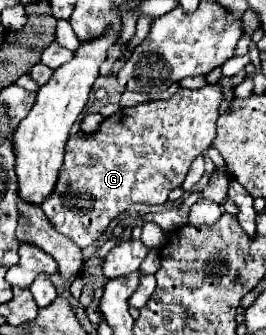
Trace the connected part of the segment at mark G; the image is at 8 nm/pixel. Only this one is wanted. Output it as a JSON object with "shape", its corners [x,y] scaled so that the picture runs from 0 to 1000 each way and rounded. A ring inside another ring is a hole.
{"shape":[[[823,251],[748,269],[673,263],[635,299],[447,322],[350,400],[267,400],[207,573],[162,603],[199,681],[237,681],[297,740],[327,740],[485,615],[620,609],[635,573],[688,549],[718,484],[793,436],[831,299]]]}

